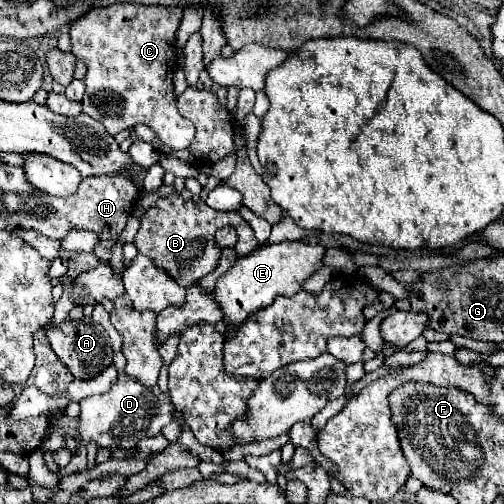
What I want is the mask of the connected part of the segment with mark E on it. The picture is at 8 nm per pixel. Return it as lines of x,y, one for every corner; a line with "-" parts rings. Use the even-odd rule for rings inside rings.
282,241
270,243
262,249
252,251
246,257
234,261
234,265
220,275
216,287
212,291
214,301
222,309
222,323
226,325
226,333
238,329
252,313
268,307
276,295
294,295
302,289
304,281
322,267
324,247
318,243
302,243
302,241

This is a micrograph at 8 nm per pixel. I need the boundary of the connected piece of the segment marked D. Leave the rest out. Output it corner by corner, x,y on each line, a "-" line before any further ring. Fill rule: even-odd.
120,373
118,383
106,395
92,395
80,401
80,443
96,443
102,449
132,449
144,437
158,435
172,421
172,401
158,387
144,387
136,379

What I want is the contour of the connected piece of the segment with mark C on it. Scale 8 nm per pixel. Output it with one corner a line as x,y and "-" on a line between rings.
114,3
108,7
94,7
84,17
70,25
72,53
82,59
88,67
86,73
86,95
82,101
84,113
100,121
108,133
116,135
122,129
130,129
138,123
146,123
154,133
172,149
184,149
194,139
194,123
184,119
176,109
176,95
172,87
176,65
176,29
180,25
182,11
166,9
162,5
136,5
136,3

